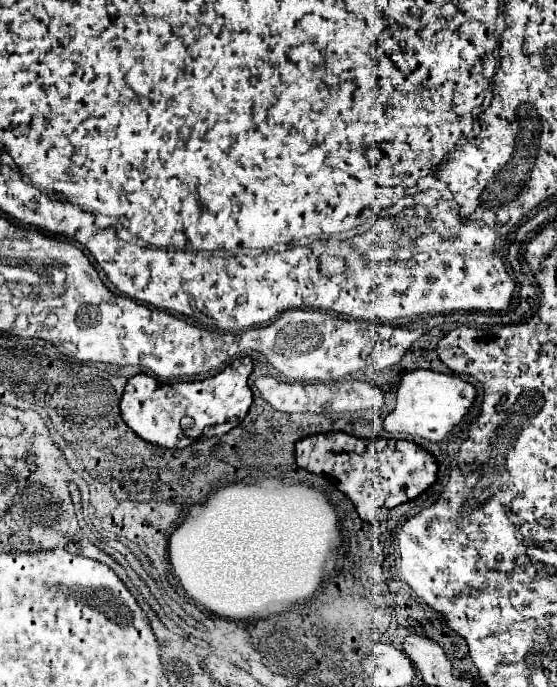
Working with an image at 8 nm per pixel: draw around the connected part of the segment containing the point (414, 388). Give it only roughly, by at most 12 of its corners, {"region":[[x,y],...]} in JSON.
{"region":[[411,370],[387,432],[441,442],[477,390],[457,376]]}

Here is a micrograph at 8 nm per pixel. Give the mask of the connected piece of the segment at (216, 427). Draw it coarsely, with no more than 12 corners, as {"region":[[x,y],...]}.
{"region":[[253,360],[203,382],[163,386],[137,374],[121,418],[139,438],[175,448],[241,424]]}

